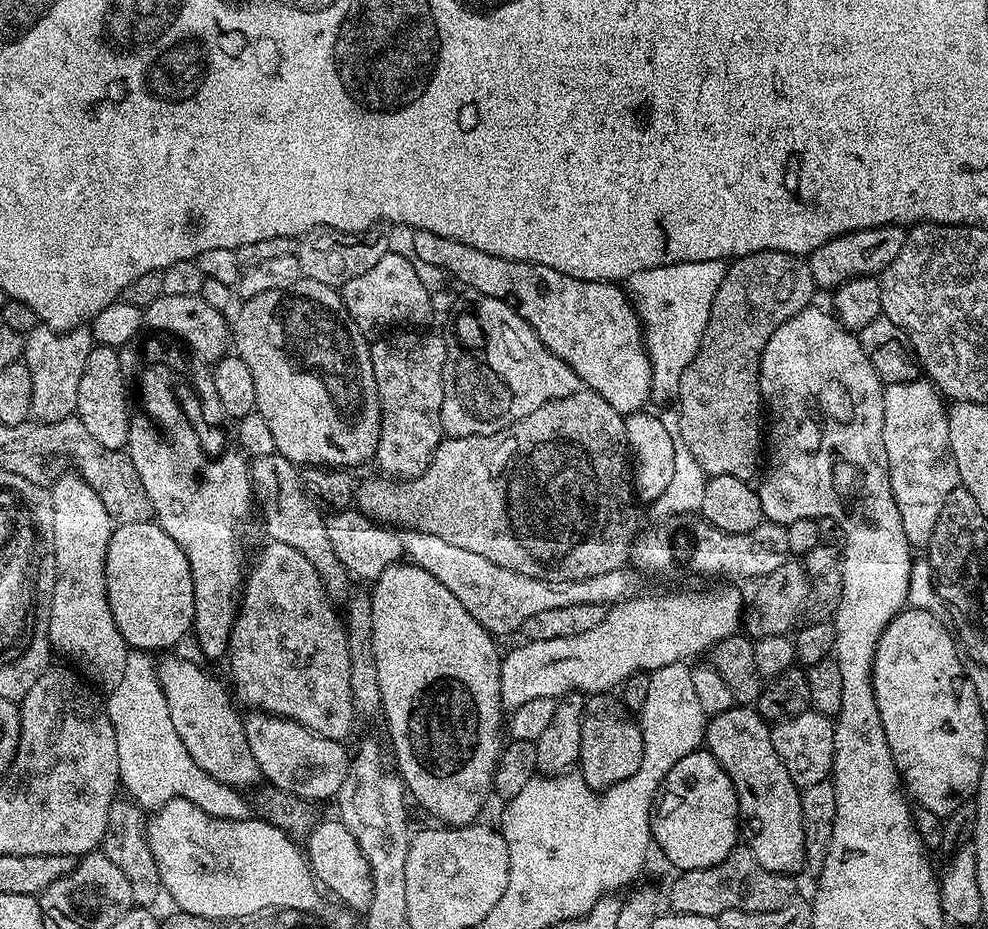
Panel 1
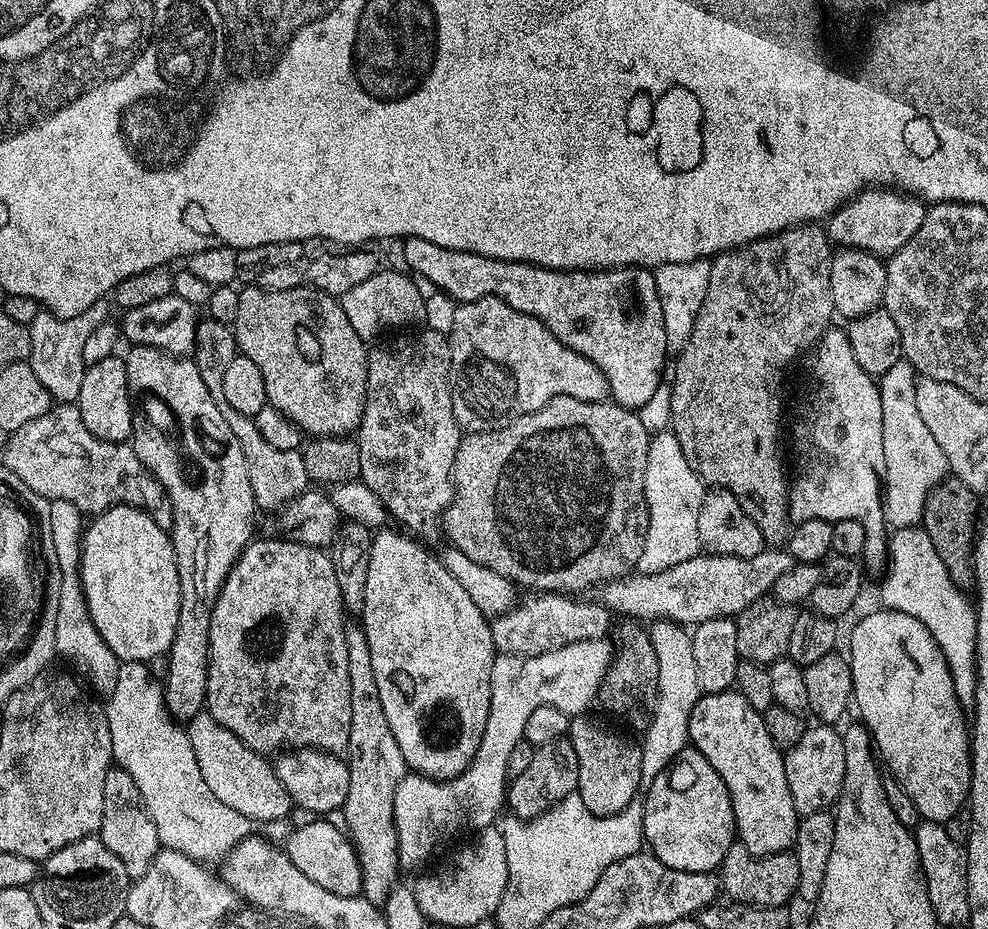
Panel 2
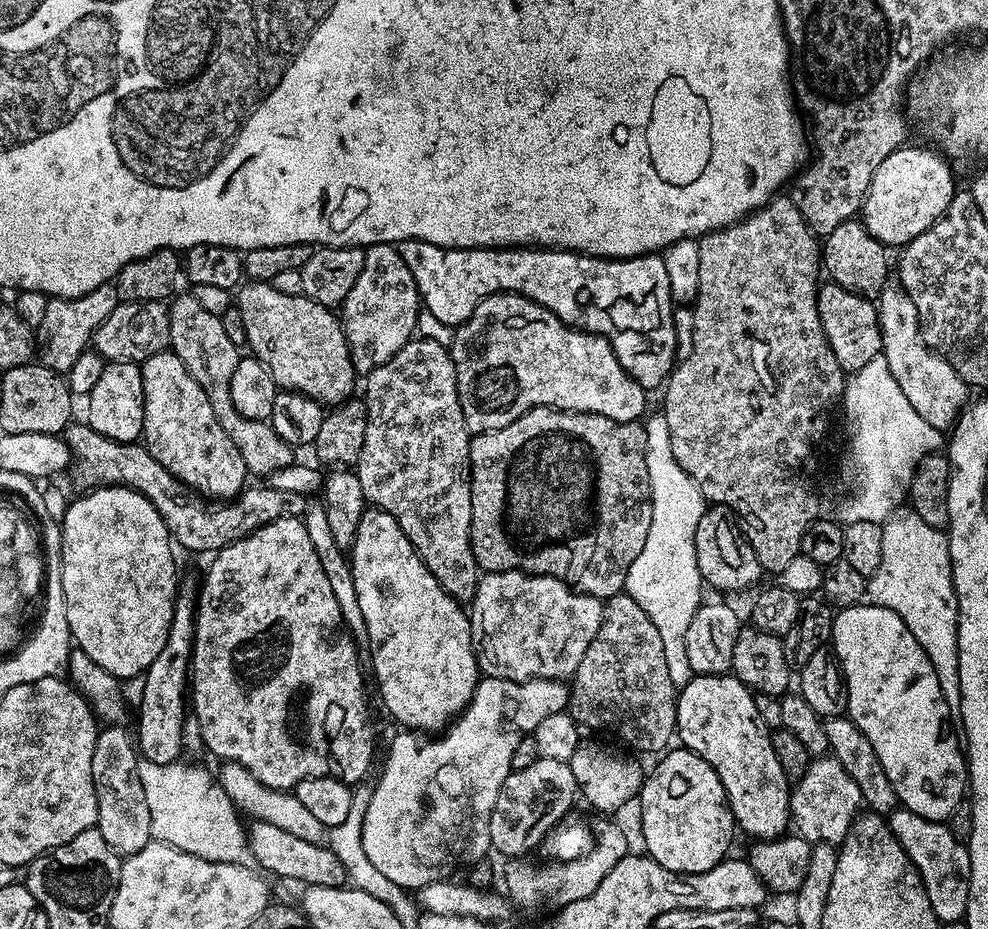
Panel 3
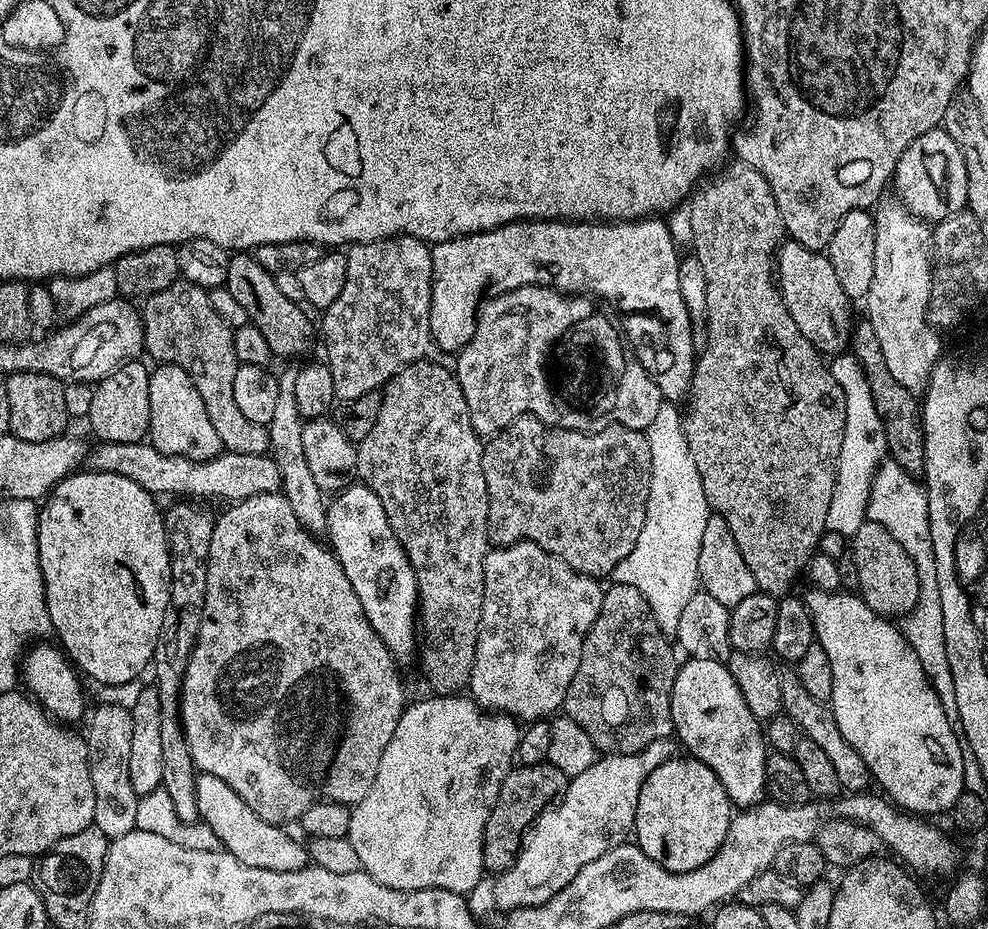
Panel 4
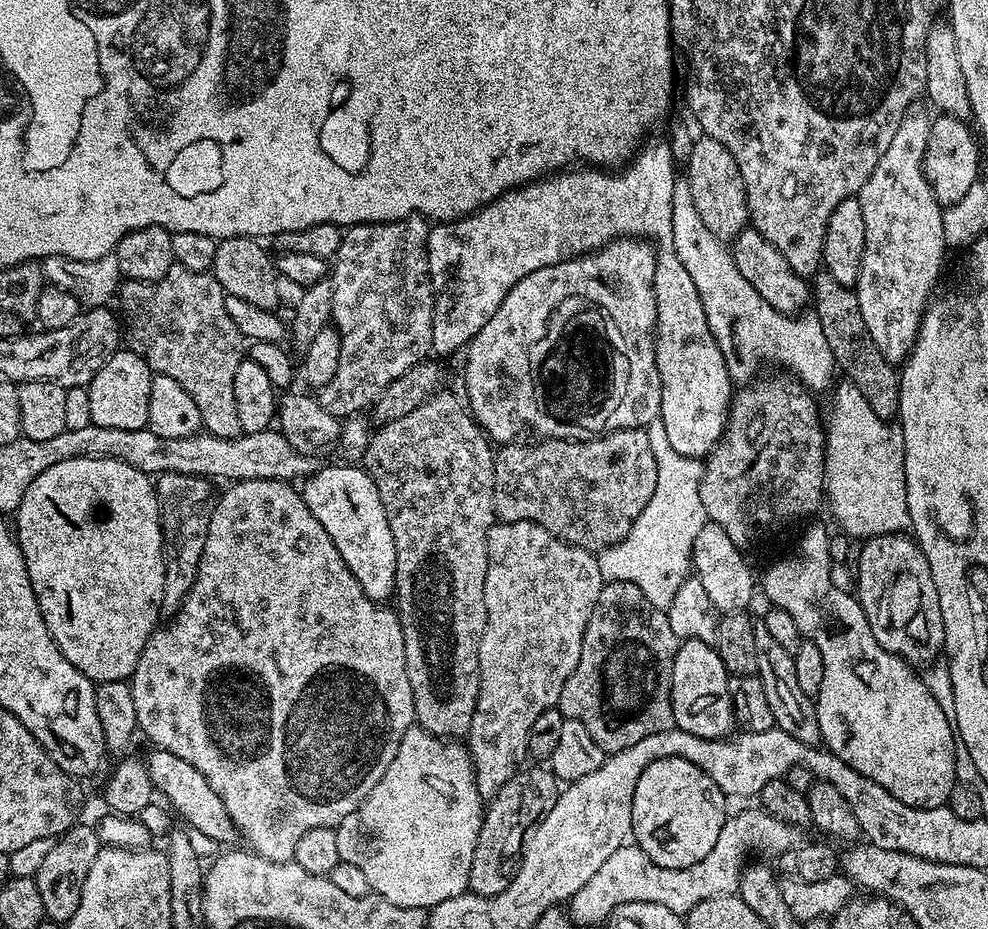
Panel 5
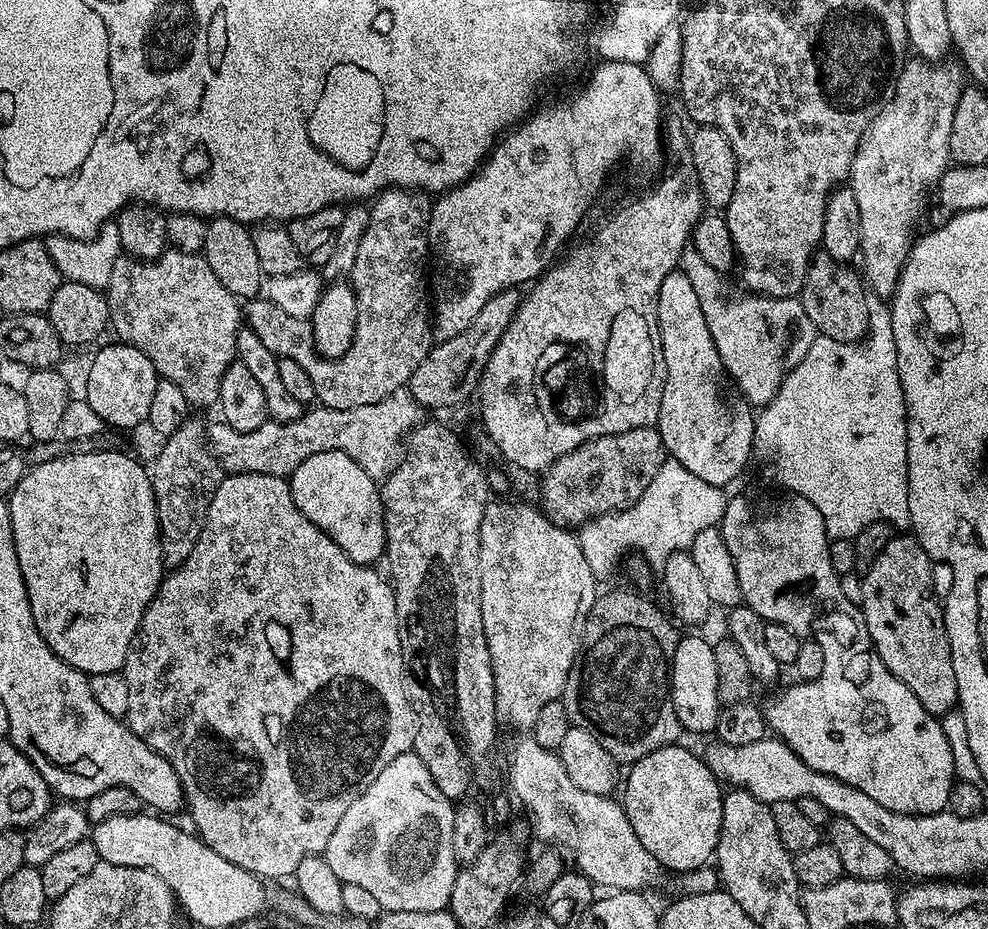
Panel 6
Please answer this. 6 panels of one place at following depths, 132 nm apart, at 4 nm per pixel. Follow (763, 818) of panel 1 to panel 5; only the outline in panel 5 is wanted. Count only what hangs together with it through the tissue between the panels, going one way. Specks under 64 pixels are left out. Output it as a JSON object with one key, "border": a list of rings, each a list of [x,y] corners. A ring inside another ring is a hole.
{"border":[[[701,640],[683,641],[674,658],[672,671],[672,713],[676,719],[675,727],[690,734],[698,734],[698,738],[723,740],[725,736],[733,735],[737,723],[728,693],[729,675],[713,645]]]}

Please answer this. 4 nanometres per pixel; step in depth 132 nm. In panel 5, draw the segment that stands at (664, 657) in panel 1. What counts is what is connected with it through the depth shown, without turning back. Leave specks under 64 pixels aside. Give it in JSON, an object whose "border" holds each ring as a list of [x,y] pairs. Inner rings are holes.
{"border":[[[414,726],[406,730],[406,734],[402,734],[402,742],[398,742],[398,754],[394,754],[394,762],[386,766],[386,774],[382,774],[378,786],[370,790],[368,797],[355,812],[351,812],[342,823],[336,825],[338,854],[343,863],[358,866],[358,870],[362,870],[362,875],[366,877],[369,889],[375,895],[386,898],[386,902],[394,902],[394,906],[414,906],[431,910],[434,906],[438,906],[438,902],[446,902],[446,898],[458,898],[468,891],[470,862],[474,862],[474,846],[478,846],[478,830],[484,821],[485,807],[485,801],[476,789],[476,772],[472,769],[472,755],[468,753],[467,747],[455,739],[435,736],[424,728]]]}

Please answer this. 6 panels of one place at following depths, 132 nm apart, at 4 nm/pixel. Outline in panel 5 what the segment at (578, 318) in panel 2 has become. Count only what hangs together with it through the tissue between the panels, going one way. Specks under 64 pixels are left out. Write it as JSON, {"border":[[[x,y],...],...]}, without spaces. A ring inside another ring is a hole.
{"border":[[[667,139],[651,140],[641,143],[636,155],[619,171],[601,170],[595,166],[561,170],[534,180],[531,184],[512,188],[494,202],[460,220],[433,223],[428,229],[428,273],[432,279],[434,297],[432,352],[437,357],[452,356],[459,348],[460,351],[467,349],[476,336],[476,329],[486,326],[486,322],[494,318],[494,310],[502,306],[506,294],[510,294],[512,287],[522,282],[526,274],[534,274],[534,270],[542,270],[542,266],[554,266],[574,256],[582,256],[585,252],[597,251],[611,240],[621,240],[624,236],[643,238],[656,249],[652,289],[656,300],[656,365],[662,390],[658,419],[666,426],[666,438],[670,438],[670,444],[674,450],[678,450],[678,454],[704,458],[715,450],[717,442],[724,436],[734,383],[727,372],[726,359],[711,333],[697,287],[675,254],[672,207],[678,165],[672,160]]]}

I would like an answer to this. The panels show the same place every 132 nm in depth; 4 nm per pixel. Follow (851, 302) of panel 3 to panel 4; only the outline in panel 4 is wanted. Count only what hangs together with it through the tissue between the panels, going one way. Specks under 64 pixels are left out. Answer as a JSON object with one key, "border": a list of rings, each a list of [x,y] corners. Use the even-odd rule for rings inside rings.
{"border":[[[785,239],[776,250],[774,275],[782,302],[790,318],[794,318],[794,326],[802,330],[802,338],[811,342],[825,357],[832,358],[843,353],[852,339],[854,304],[846,290],[842,290],[827,255],[810,250],[794,239]]]}

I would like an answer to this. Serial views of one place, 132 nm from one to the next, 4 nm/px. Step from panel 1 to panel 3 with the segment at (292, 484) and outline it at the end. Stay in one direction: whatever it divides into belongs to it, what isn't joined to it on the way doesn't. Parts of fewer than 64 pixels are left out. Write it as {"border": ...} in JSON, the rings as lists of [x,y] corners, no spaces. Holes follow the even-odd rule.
{"border":[[[191,294],[177,295],[171,301],[168,309],[170,322],[170,338],[168,339],[171,351],[178,358],[182,358],[182,366],[198,382],[198,386],[208,399],[214,418],[226,430],[230,442],[234,442],[236,452],[242,454],[242,462],[248,467],[253,477],[264,476],[270,478],[278,470],[294,463],[294,449],[291,444],[282,442],[278,434],[274,434],[272,425],[266,420],[251,420],[242,418],[234,402],[230,398],[230,377],[234,375],[234,366],[238,366],[242,355],[241,349],[226,335],[220,317],[209,314]]]}

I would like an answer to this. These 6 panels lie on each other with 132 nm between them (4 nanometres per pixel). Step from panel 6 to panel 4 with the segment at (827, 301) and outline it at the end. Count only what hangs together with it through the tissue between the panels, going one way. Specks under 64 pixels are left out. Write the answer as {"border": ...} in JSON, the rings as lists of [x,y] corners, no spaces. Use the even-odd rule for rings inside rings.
{"border":[[[866,318],[855,321],[850,341],[850,352],[864,368],[864,376],[868,379],[873,396],[873,408],[878,410],[878,418],[884,427],[884,437],[888,447],[887,455],[902,470],[911,476],[919,477],[924,470],[924,430],[922,427],[922,408],[917,397],[906,386],[902,386],[890,374],[886,367],[886,358],[882,358],[882,346],[878,346],[878,334],[874,334],[874,326]]]}

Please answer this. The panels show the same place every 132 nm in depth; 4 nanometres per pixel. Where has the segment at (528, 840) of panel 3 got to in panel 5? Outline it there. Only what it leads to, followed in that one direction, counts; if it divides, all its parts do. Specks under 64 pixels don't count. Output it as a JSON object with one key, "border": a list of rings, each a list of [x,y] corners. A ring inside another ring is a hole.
{"border":[[[544,766],[532,767],[536,768],[525,767],[515,772],[487,801],[484,821],[478,830],[478,846],[474,846],[474,862],[470,862],[468,875],[468,891],[475,896],[496,896],[510,886],[520,865],[520,847],[524,844],[524,835],[551,810],[562,791],[552,771]]]}

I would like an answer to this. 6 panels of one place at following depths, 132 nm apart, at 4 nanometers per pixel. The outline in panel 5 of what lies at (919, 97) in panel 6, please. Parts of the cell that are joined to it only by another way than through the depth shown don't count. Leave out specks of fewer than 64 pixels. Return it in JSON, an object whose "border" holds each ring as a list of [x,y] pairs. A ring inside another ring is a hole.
{"border":[[[919,110],[905,116],[898,126],[898,134],[894,134],[890,141],[886,154],[882,154],[878,166],[874,166],[874,174],[870,174],[858,194],[862,218],[866,221],[866,250],[862,254],[862,274],[854,291],[862,310],[862,318],[866,321],[866,330],[870,330],[874,338],[874,346],[882,350],[884,357],[893,366],[903,365],[912,353],[924,309],[930,303],[932,287],[940,276],[944,252],[948,248],[946,238],[942,238],[944,208],[936,201],[934,190],[924,173],[926,146],[930,142],[931,130],[932,120],[924,117]]]}

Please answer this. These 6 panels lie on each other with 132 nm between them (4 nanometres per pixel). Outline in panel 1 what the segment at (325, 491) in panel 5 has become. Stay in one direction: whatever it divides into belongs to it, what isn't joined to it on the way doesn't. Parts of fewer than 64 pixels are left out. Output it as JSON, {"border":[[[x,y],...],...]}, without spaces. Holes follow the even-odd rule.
{"border":[[[397,562],[390,565],[371,585],[372,609],[374,610],[374,662],[378,662],[378,690],[380,691],[380,706],[382,717],[388,723],[388,736],[392,739],[392,752],[394,757],[394,768],[401,780],[404,781],[404,787],[407,795],[413,801],[416,800],[432,816],[437,816],[439,823],[444,826],[461,828],[464,824],[473,823],[476,816],[484,808],[484,803],[488,800],[488,795],[493,795],[494,789],[492,779],[496,773],[496,764],[500,760],[500,749],[502,739],[500,740],[500,728],[502,732],[502,716],[500,712],[505,711],[500,693],[500,662],[502,652],[496,649],[497,641],[492,633],[487,632],[481,624],[434,578],[434,574],[426,574],[417,564],[411,562]]]}

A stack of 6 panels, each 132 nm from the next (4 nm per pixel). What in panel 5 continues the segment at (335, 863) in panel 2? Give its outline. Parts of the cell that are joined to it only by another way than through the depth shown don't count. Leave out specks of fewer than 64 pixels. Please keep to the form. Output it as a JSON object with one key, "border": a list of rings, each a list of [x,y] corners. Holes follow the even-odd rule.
{"border":[[[156,748],[149,756],[146,756],[146,763],[153,789],[157,793],[164,792],[165,798],[163,797],[163,799],[166,801],[167,807],[175,815],[177,812],[185,820],[183,823],[193,833],[201,832],[206,839],[217,840],[218,843],[224,844],[220,846],[231,845],[228,843],[234,838],[237,839],[236,827],[230,814],[226,814],[226,806],[222,806],[222,798],[218,798],[218,794],[214,794],[210,782],[206,782],[206,778],[202,778],[202,774],[198,774],[198,770],[194,770],[194,766],[190,766],[190,762],[186,762],[186,758],[178,758],[178,754],[170,754],[164,748]]]}

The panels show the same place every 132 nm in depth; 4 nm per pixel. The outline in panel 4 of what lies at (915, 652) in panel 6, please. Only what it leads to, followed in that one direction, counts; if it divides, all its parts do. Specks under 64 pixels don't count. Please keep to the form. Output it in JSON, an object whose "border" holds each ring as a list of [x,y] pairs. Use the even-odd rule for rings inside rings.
{"border":[[[865,519],[864,524],[858,526],[858,530],[850,537],[850,559],[856,568],[855,587],[858,595],[866,602],[866,606],[870,606],[870,610],[885,618],[902,618],[914,610],[920,593],[918,570],[910,554],[906,554],[906,550],[902,550],[902,546],[894,542],[894,537],[882,530],[882,526],[870,519]]]}

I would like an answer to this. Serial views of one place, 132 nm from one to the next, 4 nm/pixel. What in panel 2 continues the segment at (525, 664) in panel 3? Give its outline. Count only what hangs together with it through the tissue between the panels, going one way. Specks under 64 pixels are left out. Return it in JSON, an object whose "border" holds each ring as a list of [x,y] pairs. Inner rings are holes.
{"border":[[[554,592],[525,596],[528,596],[525,600],[523,597],[507,612],[491,621],[492,641],[497,653],[505,656],[537,656],[546,654],[550,650],[558,650],[562,646],[570,646],[570,642],[598,640],[609,635],[610,613],[599,602]]]}

